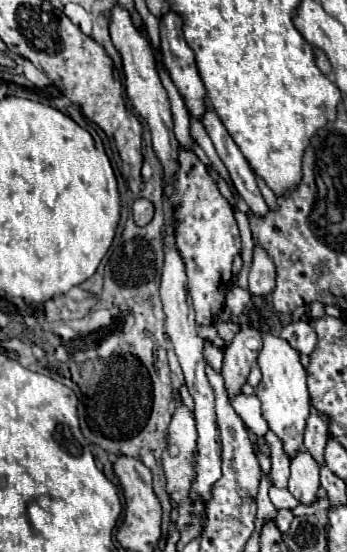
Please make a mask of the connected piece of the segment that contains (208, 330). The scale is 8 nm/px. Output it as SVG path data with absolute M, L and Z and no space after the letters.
M197 324L197 334L199 334L199 338L201 338L205 344L213 344L213 346L219 348L219 350L223 350L223 348L227 346L225 340L217 334L217 328L215 328L213 324L209 324L209 326Z

